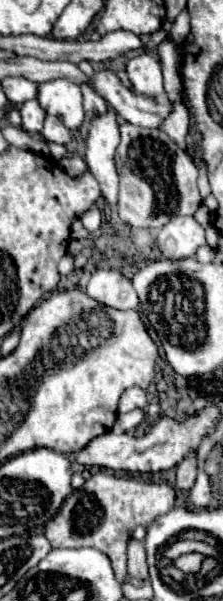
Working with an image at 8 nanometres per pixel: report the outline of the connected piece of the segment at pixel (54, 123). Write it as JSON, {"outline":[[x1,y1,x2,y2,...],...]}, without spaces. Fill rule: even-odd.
{"outline":[[47,116,43,132,47,142,57,142,57,144,69,144,71,142,71,132,65,128,65,124,57,116]]}

